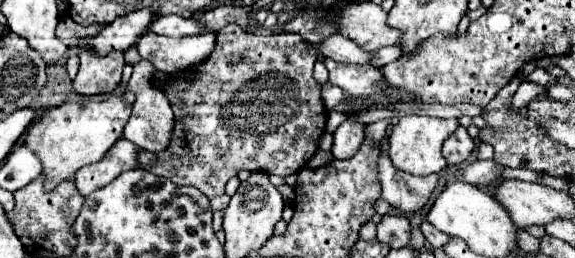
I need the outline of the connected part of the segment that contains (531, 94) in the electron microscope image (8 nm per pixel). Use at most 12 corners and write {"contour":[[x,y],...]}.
{"contour":[[521,82],[511,98],[511,112],[519,114],[535,96],[545,94],[547,88]]}

